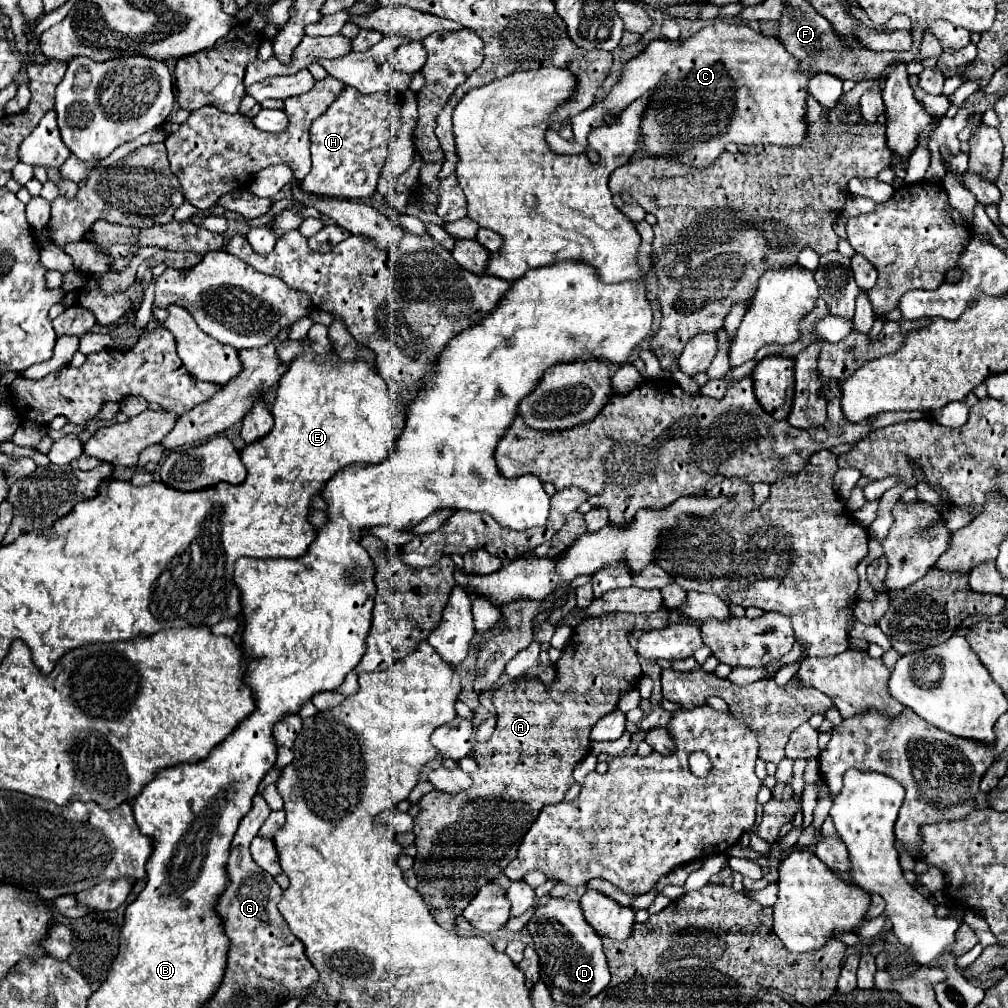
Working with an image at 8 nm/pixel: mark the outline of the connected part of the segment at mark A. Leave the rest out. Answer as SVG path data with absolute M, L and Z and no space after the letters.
M660 609L656 613L650 613L646 617L634 617L634 615L626 615L626 613L610 613L610 615L602 615L602 617L588 617L584 619L576 629L574 629L574 637L572 641L566 645L564 649L564 655L562 659L556 663L556 679L550 687L546 686L539 679L534 677L520 677L512 683L506 683L506 685L498 685L494 689L494 695L492 695L492 703L496 707L496 729L492 733L492 737L484 743L474 743L474 751L472 751L472 759L478 763L478 771L472 773L472 787L466 789L464 793L458 793L458 795L446 795L446 793L440 793L440 791L430 791L428 795L424 795L420 799L420 813L418 817L414 817L414 835L416 835L416 857L414 857L414 871L416 871L416 877L418 877L418 893L422 895L426 907L430 909L430 913L434 915L436 923L442 925L442 929L448 929L450 933L456 931L456 917L462 913L462 909L472 901L472 897L478 893L478 889L486 883L490 883L492 879L496 879L504 869L506 865L516 857L516 851L522 843L522 837L528 833L528 829L532 827L532 823L536 821L536 817L540 815L540 809L548 803L560 803L566 795L566 791L570 789L570 785L574 783L574 777L572 777L572 771L574 771L574 765L578 761L582 761L588 753L590 753L590 731L592 731L592 725L608 715L610 711L616 709L618 705L618 699L628 693L630 689L636 689L640 677L642 677L642 669L640 669L640 663L638 663L638 655L636 651L630 647L628 643L628 633L632 629L662 629L668 625L668 615L670 611L668 609Z

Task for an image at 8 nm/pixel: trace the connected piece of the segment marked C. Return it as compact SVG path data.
M714 23L704 27L688 41L674 45L670 41L658 39L650 41L648 47L634 59L624 65L620 83L610 91L610 95L578 113L570 119L574 141L586 141L594 127L600 127L606 121L606 115L620 115L634 99L654 91L650 107L642 119L642 137L644 149L648 155L676 157L684 165L706 167L710 165L726 147L726 143L744 143L744 145L784 145L792 147L802 143L806 137L806 97L808 97L808 79L816 75L814 69L800 69L800 63L794 55L776 37L764 37L758 31L752 31L746 25Z

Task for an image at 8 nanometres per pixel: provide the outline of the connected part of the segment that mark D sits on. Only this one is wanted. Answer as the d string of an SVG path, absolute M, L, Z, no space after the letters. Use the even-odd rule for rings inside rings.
M550 899L544 907L534 911L526 929L540 957L540 979L546 983L556 1003L564 1003L566 1007L584 1007L588 999L596 997L610 983L602 939L584 921L578 903Z

